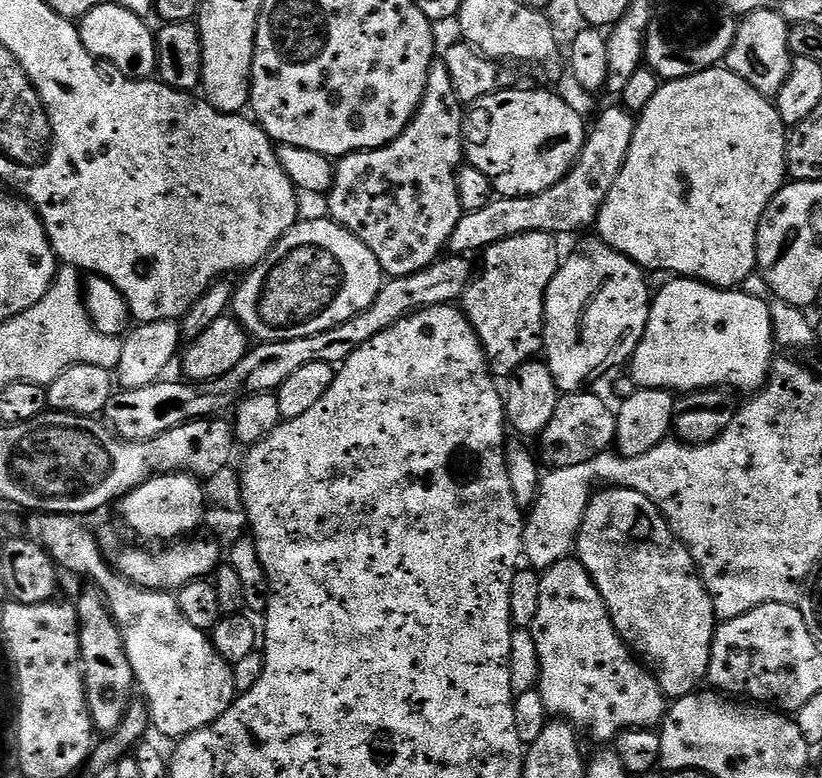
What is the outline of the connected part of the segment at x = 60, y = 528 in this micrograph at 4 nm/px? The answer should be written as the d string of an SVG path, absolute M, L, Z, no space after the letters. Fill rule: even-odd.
M32 514L27 517L26 532L35 540L61 569L69 568L76 576L88 580L89 585L104 598L108 605L108 613L114 618L118 630L122 634L122 642L126 650L126 658L130 658L132 678L135 687L142 695L143 703L148 706L148 718L153 729L156 728L164 736L183 738L210 726L236 699L236 676L233 665L225 662L214 650L209 633L198 630L198 626L190 626L186 618L178 610L178 602L172 592L155 592L153 588L140 588L120 575L111 563L104 561L105 549L96 540L91 530L84 525L83 519L67 514Z

